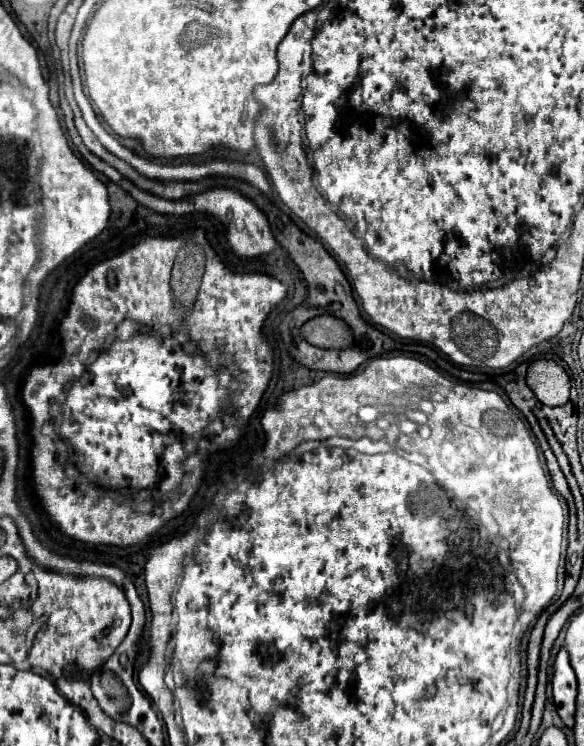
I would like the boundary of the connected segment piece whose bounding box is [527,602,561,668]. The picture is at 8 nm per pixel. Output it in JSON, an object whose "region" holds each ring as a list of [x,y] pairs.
{"region":[[[555,602],[546,608],[539,616],[534,625],[527,648],[527,658],[531,668],[539,668],[539,658],[541,658],[541,644],[543,644],[544,629],[550,616],[561,606],[555,606]]]}

